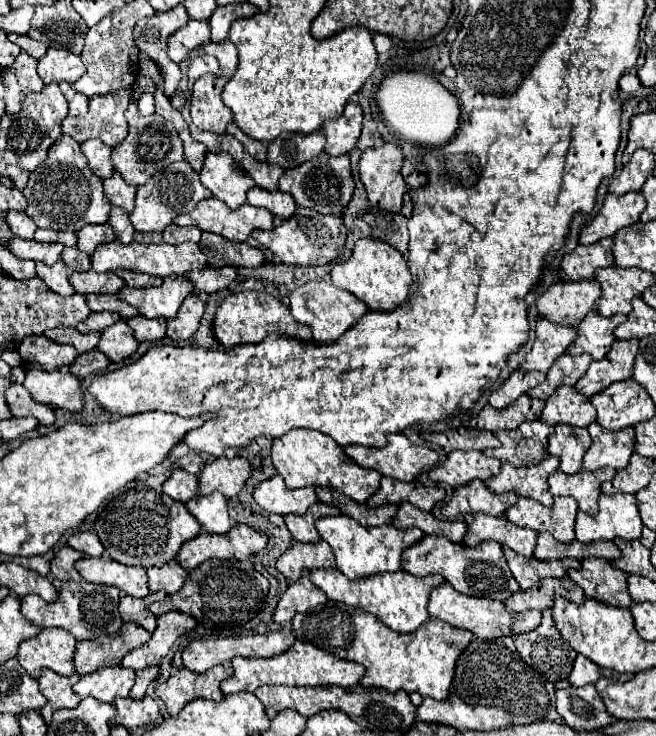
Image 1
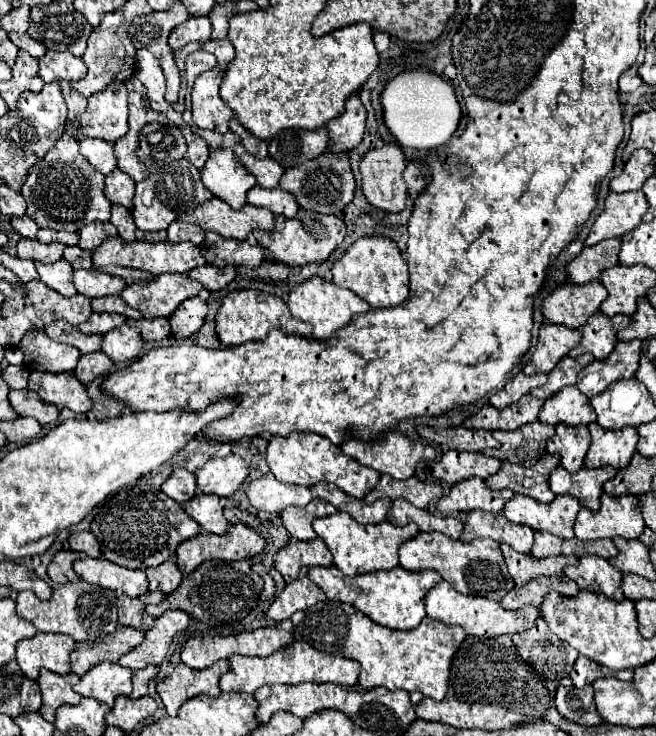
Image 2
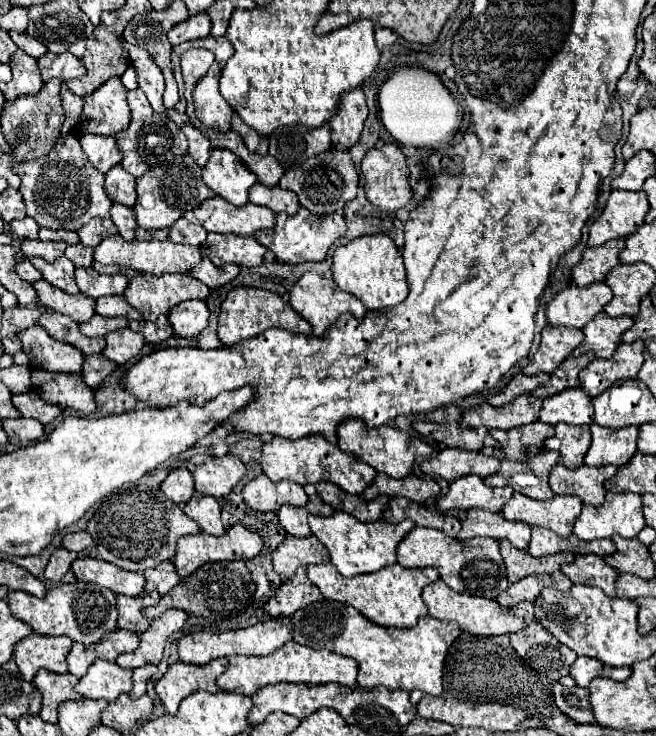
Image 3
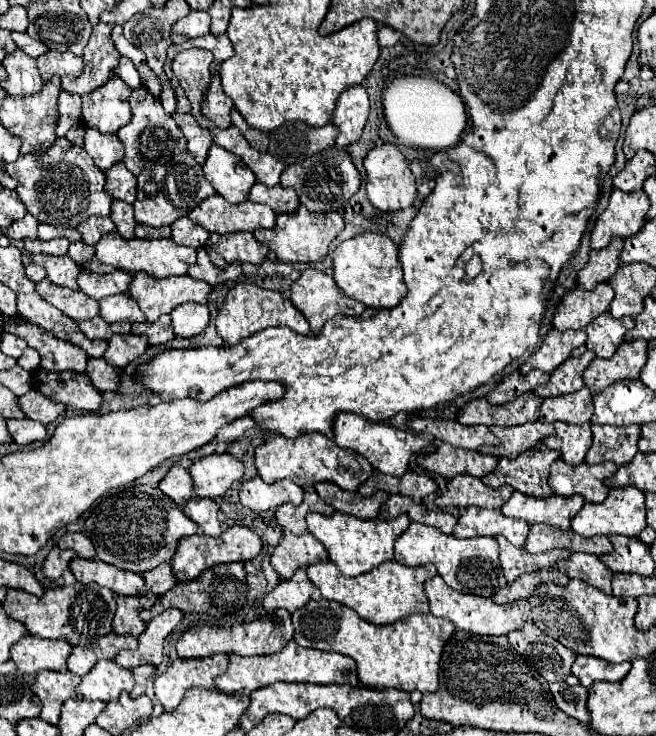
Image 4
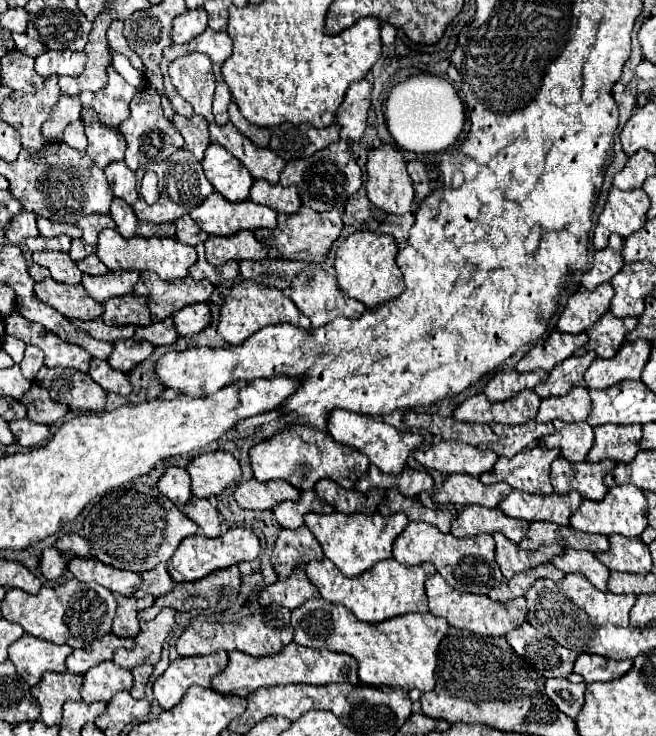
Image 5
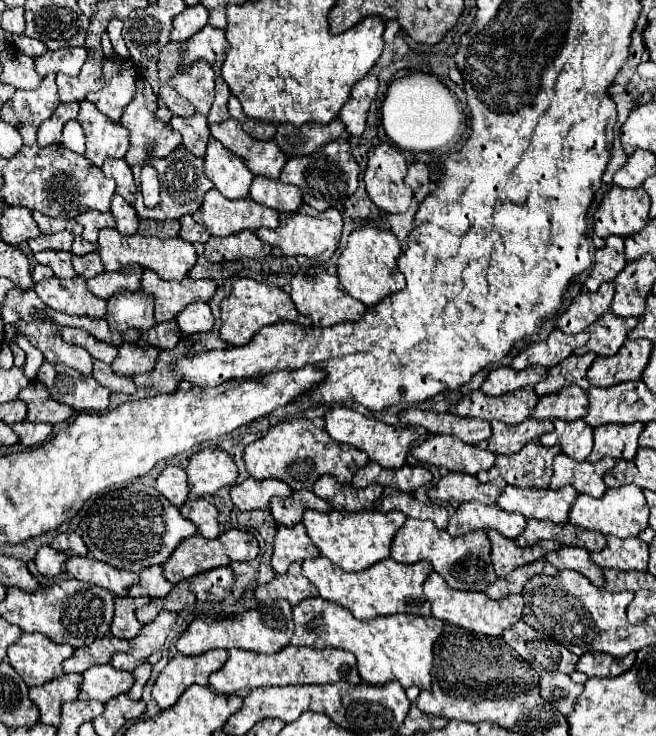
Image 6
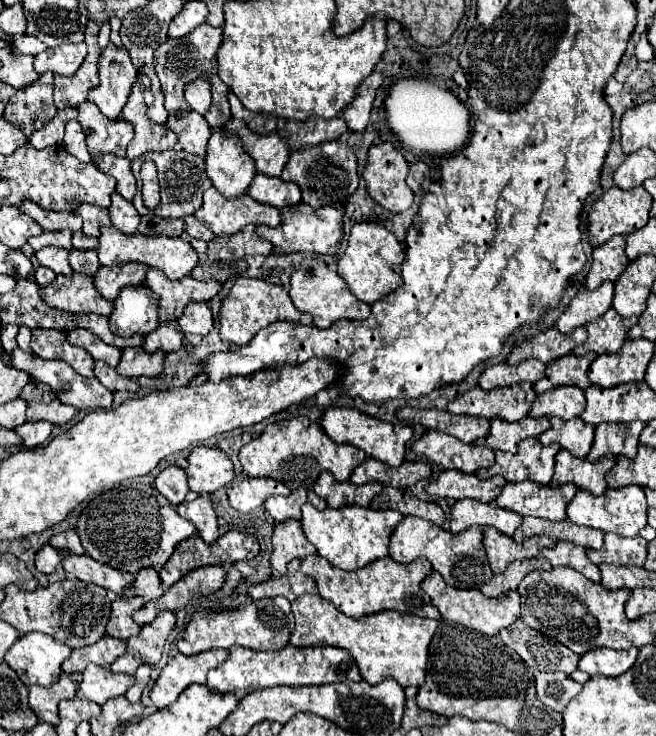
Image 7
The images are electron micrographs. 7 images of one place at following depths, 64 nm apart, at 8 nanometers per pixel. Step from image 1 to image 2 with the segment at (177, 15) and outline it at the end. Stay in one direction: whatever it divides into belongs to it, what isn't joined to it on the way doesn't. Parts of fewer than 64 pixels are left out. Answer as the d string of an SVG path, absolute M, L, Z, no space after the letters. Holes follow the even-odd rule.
M176 2L166 12L150 12L146 16L136 16L136 20L132 20L132 26L128 28L132 44L136 48L148 48L158 58L166 76L168 104L174 104L178 100L178 90L180 90L180 74L174 62L174 54L168 46L168 34L188 18L190 14L184 8L184 4Z

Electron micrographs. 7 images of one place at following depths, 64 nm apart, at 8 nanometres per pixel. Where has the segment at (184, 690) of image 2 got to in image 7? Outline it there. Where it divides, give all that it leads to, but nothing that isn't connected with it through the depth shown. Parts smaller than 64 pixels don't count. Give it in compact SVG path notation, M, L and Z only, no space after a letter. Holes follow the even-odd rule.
M208 650L196 656L178 654L162 668L152 686L150 700L156 708L170 706L188 684L206 684L208 670L220 666L228 658L228 650Z

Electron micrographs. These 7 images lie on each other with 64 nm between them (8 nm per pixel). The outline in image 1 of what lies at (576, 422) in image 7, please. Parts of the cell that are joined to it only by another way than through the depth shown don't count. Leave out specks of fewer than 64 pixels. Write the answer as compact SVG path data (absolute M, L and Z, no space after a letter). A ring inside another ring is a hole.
M556 424L555 432L548 439L548 454L560 458L560 470L574 474L582 470L582 458L590 448L590 434L586 428Z

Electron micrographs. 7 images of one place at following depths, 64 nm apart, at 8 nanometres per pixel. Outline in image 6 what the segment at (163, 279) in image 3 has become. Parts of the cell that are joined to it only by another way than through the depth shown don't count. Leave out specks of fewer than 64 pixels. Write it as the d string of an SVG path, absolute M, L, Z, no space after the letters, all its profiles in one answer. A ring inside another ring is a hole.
M146 270L142 286L154 296L156 306L156 322L166 322L176 318L188 304L192 302L210 302L214 296L218 284L214 280L194 280L186 276L180 282L166 282L158 276L152 276L156 272Z

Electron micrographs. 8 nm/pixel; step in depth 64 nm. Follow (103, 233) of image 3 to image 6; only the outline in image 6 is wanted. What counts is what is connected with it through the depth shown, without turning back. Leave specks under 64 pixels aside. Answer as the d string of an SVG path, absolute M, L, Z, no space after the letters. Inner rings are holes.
M88 210L88 212L84 212L84 214L80 214L80 216L76 216L76 220L84 226L84 238L88 240L88 242L96 242L98 240L98 232L102 230L102 228L112 228L112 226L116 226L114 224L114 218L112 218L112 214L110 212L96 212L96 210Z

